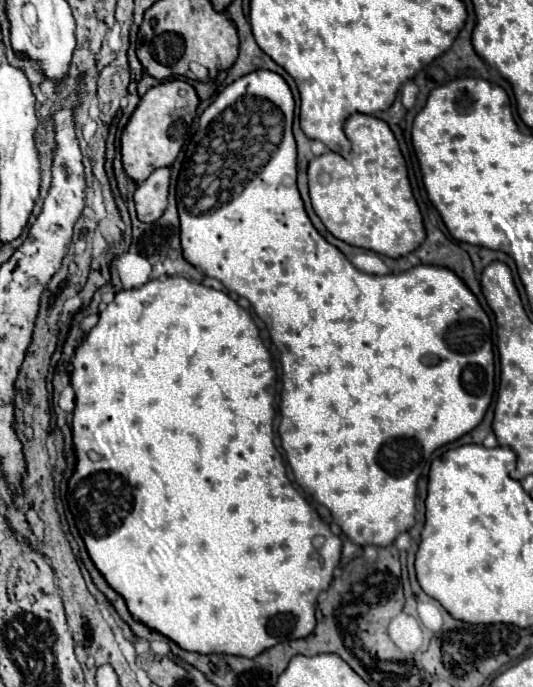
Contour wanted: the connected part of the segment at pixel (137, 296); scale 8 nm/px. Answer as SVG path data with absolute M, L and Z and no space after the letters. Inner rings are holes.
M160 277L160 279L154 279L154 281L148 281L148 283L144 283L144 285L142 285L142 287L138 287L138 289L122 289L122 291L118 291L118 293L116 293L116 295L114 295L114 299L112 299L112 301L110 301L110 303L108 303L108 305L106 305L106 307L104 307L104 309L102 309L102 313L100 313L100 319L98 319L98 323L96 323L96 325L94 325L94 327L92 327L92 329L90 329L90 333L88 333L88 335L86 335L86 337L84 337L84 341L82 341L82 343L80 343L80 347L78 347L78 349L76 349L76 355L74 355L74 361L72 361L72 365L74 365L74 371L72 371L72 377L70 377L70 379L72 379L72 387L74 387L74 391L76 391L76 409L74 409L74 417L72 417L72 435L74 435L74 449L76 449L76 457L78 457L78 465L76 465L76 471L74 471L74 475L72 475L72 479L70 479L70 483L68 483L68 505L70 505L70 511L72 511L72 515L74 515L74 519L76 519L76 525L78 525L78 531L80 531L80 535L82 535L82 537L84 537L84 543L86 543L86 547L88 547L88 553L90 553L90 557L92 557L92 561L94 561L94 563L96 563L96 567L98 567L98 569L100 569L100 573L102 573L102 575L104 575L104 579L106 579L106 581L108 581L108 585L110 585L110 587L112 587L112 589L116 589L116 591L118 591L118 593L120 593L120 595L122 595L122 597L124 597L124 601L126 601L126 605L128 605L128 609L130 609L130 613L132 613L132 617L134 617L134 619L136 619L136 621L142 621L142 623L144 623L144 625L148 625L148 627L150 627L150 629L156 629L156 631L160 631L160 633L162 633L162 635L166 635L166 637L170 637L170 639L172 639L172 641L176 641L176 643L178 643L178 645L180 645L180 647L182 647L182 649L186 649L186 651L196 651L196 653L204 653L204 655L208 655L208 653L226 653L226 655L240 655L240 657L256 657L256 653L262 653L262 651L264 651L264 649L268 649L268 647L274 647L274 645L276 645L276 643L282 643L282 641L290 641L290 639L300 639L300 637L306 637L306 635L308 635L308 633L312 633L312 629L314 629L314 627L316 627L316 617L314 617L314 611L316 611L316 599L318 599L318 593L320 593L320 591L326 591L326 589L328 589L328 585L330 585L330 581L332 581L332 573L334 573L334 569L336 569L336 565L338 565L338 561L340 561L340 551L342 551L342 541L340 541L340 537L336 537L336 535L334 535L334 533L332 533L332 531L330 531L330 527L328 527L328 525L326 525L326 523L324 523L324 521L322 521L322 519L320 519L320 517L318 517L318 515L316 515L316 513L314 513L314 511L312 511L312 509L310 509L310 505L308 505L308 503L306 503L306 499L304 499L304 497L302 497L302 495L300 495L300 493L298 493L298 491L296 491L296 489L294 489L294 485L292 485L292 483L288 483L288 477L286 477L286 467L284 467L284 463L282 463L282 455L280 455L280 453L278 453L278 449L276 449L276 445L274 445L274 433L272 433L272 421L274 421L274 407L272 407L272 403L274 403L274 383L276 383L276 371L274 371L274 367L272 367L272 357L270 357L270 351L268 351L268 349L266 349L266 347L264 347L264 343L262 343L262 339L260 339L260 333L258 333L258 327L256 327L256 323L254 323L254 319L252 319L252 317L250 317L250 313L248 313L248 311L244 311L244 309L242 309L242 307L240 307L240 305L238 305L238 303L236 303L236 301L234 301L234 299L230 299L230 297L228 297L228 295L226 295L226 293L224 293L224 291L216 291L216 289L212 289L212 287L206 287L206 285L202 285L202 283L194 283L194 281L188 281L188 279L186 279L186 277ZM88 451L96 451L96 453L100 453L100 455L102 455L102 461L90 461L90 457L88 457ZM176 557L184 557L184 569L176 569Z

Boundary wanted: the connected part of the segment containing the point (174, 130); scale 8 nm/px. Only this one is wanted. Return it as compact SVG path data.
M182 79L166 81L148 89L122 133L122 163L130 179L142 183L154 169L170 167L174 163L184 145L188 127L196 117L198 103L200 99L194 87Z

